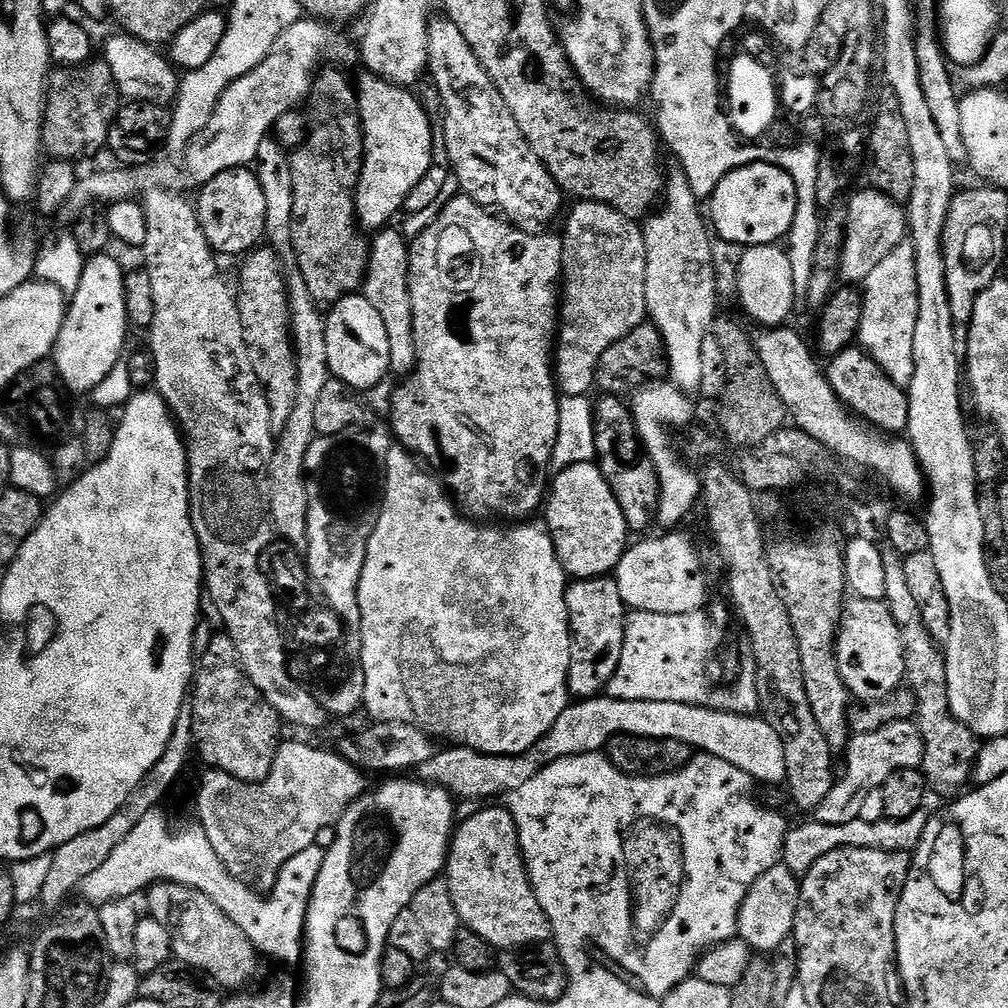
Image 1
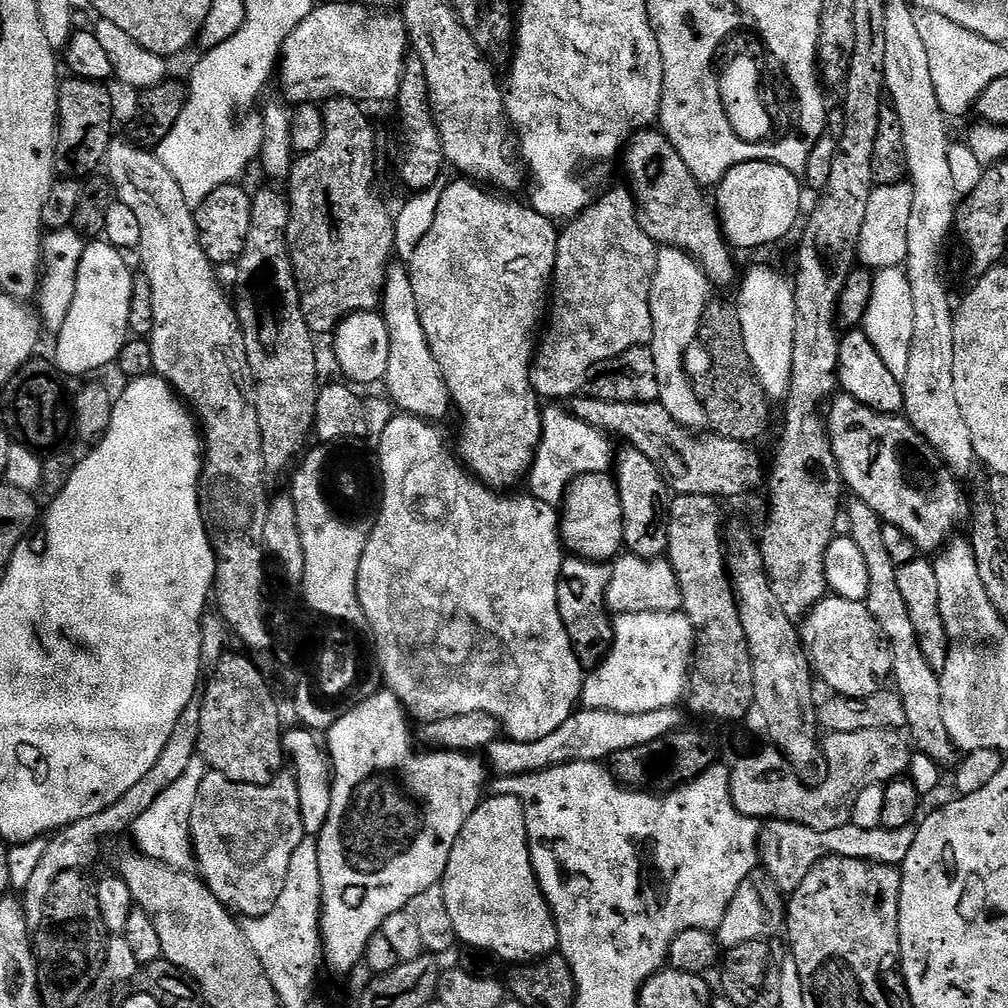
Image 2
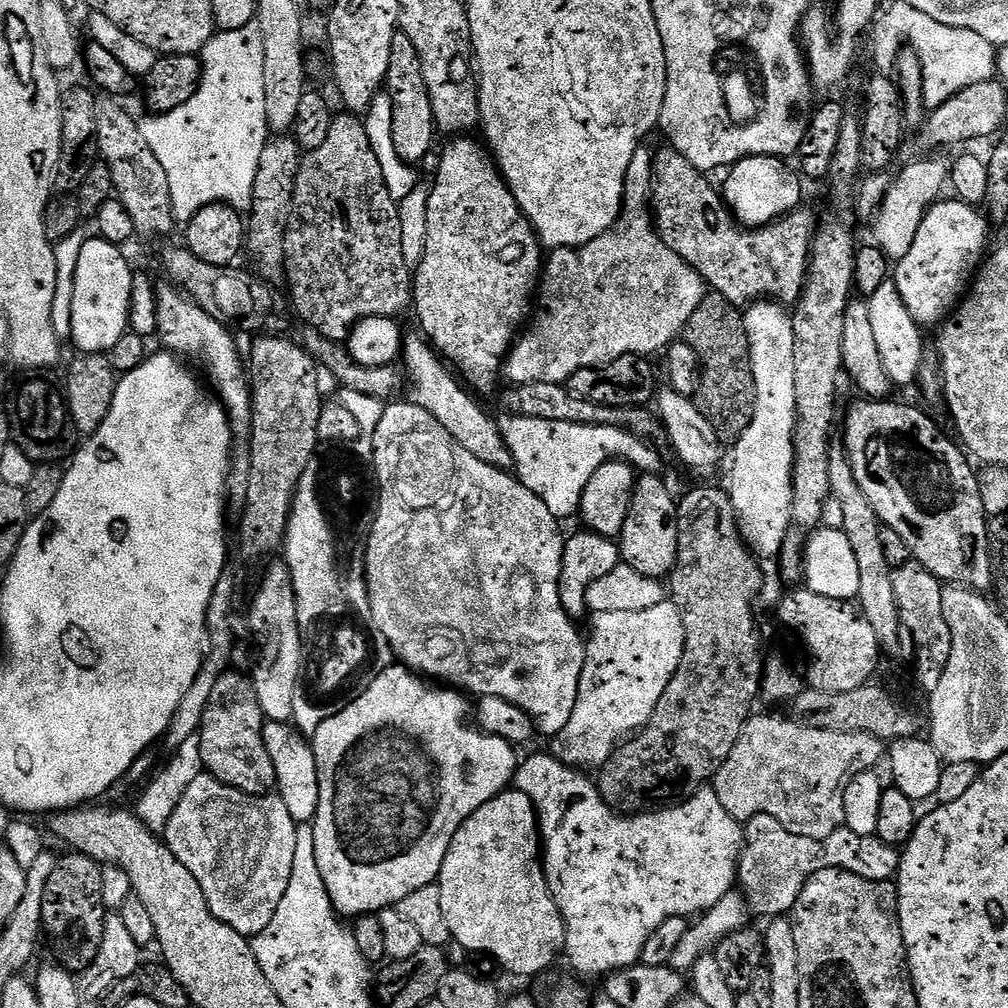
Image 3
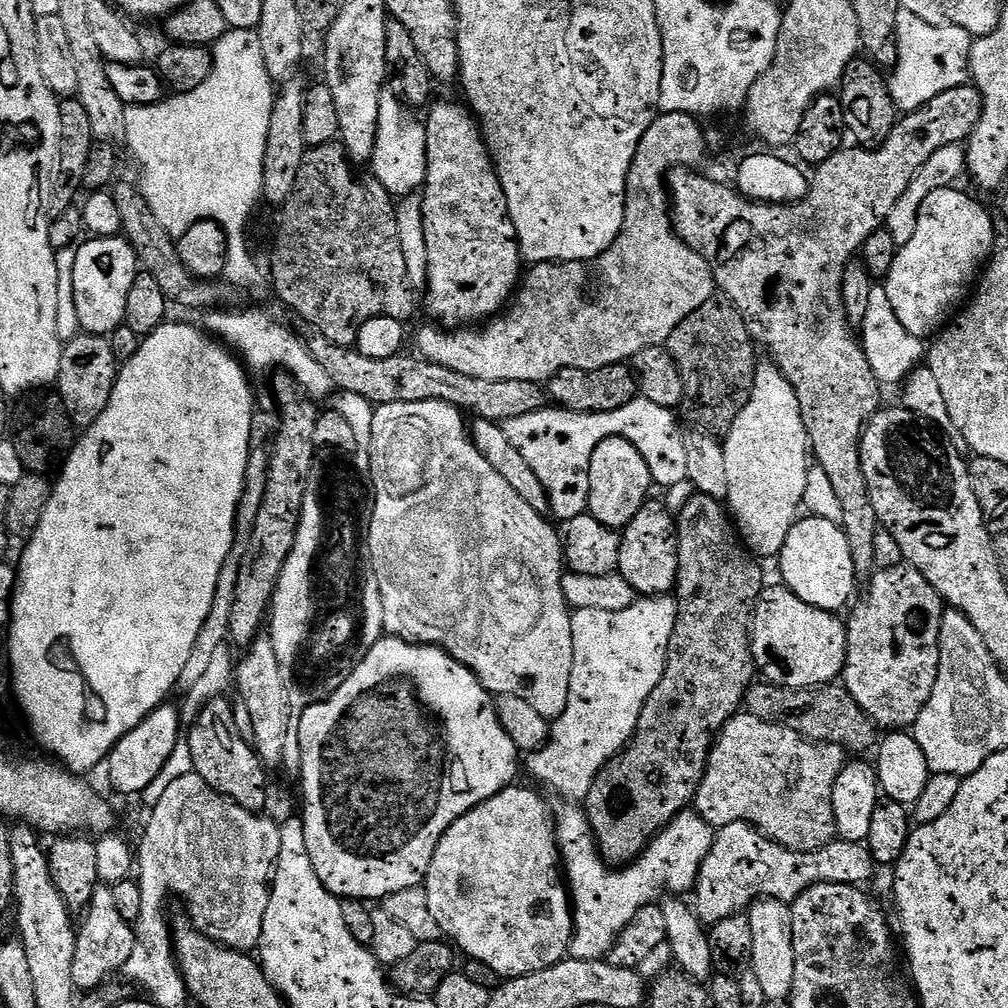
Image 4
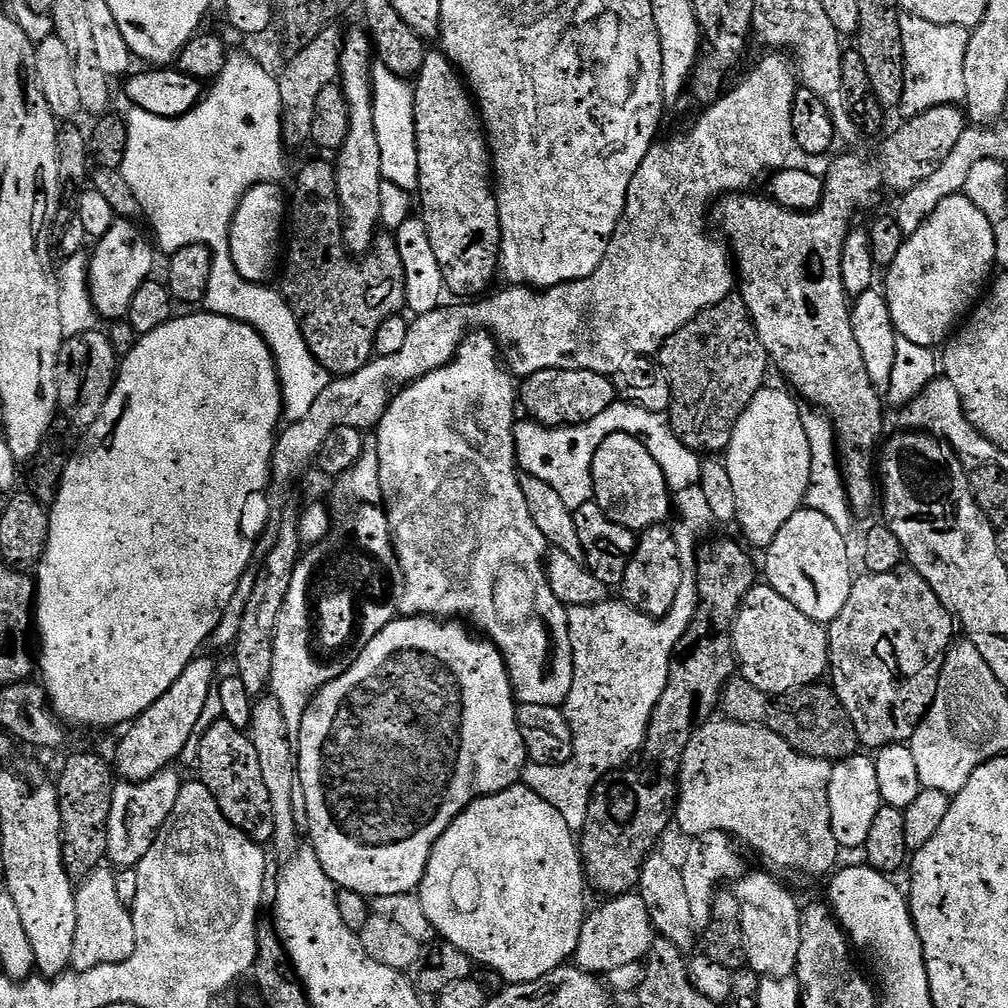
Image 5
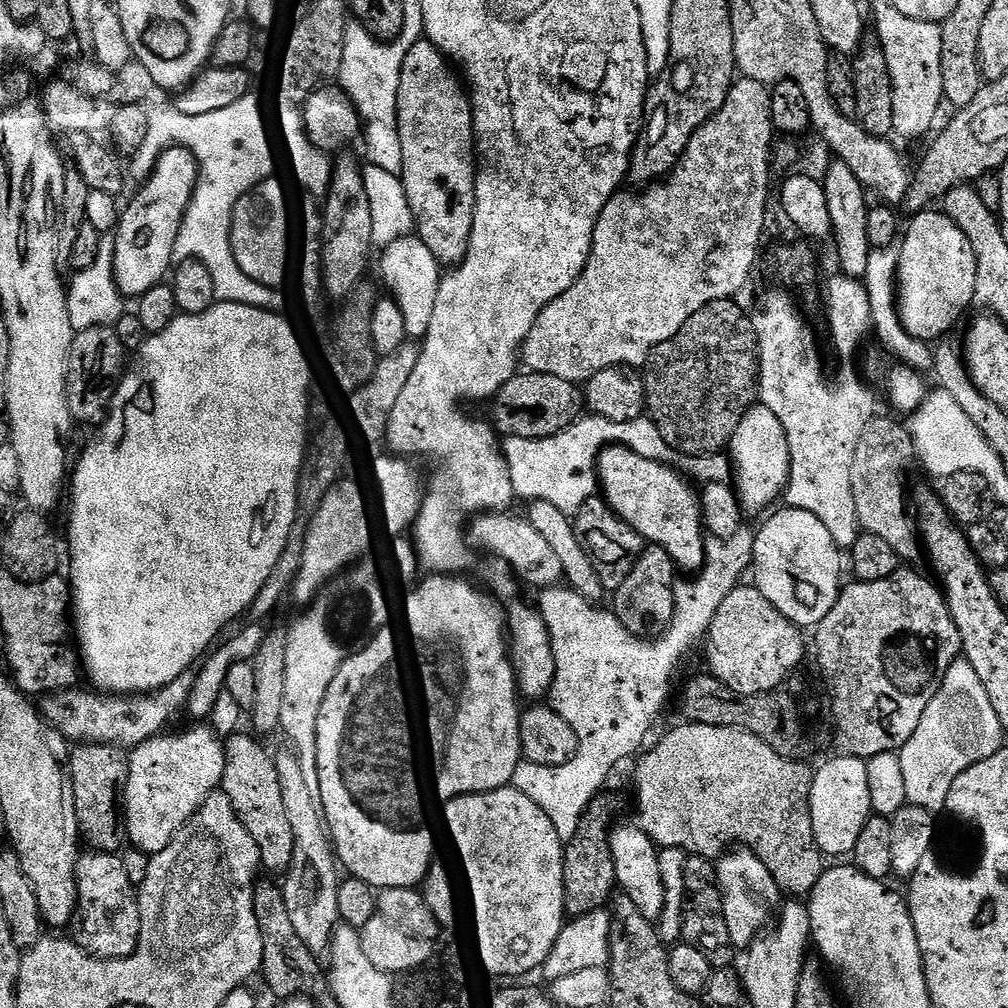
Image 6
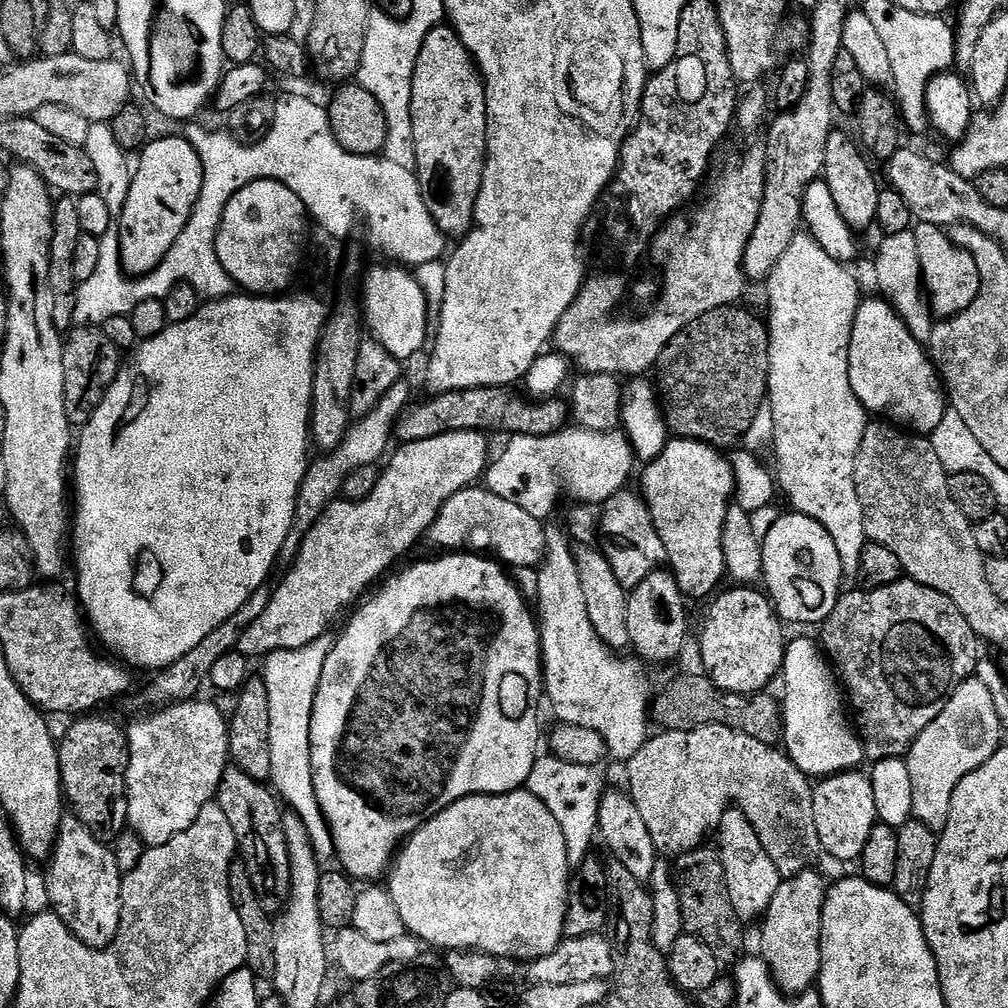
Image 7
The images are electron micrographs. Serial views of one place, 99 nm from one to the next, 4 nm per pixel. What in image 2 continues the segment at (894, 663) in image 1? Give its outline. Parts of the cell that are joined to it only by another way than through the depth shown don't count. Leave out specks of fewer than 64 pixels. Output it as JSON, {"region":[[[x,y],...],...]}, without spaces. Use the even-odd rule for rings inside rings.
{"region":[[[829,594],[820,600],[808,611],[808,615],[802,621],[802,643],[808,654],[809,665],[826,687],[838,696],[850,698],[866,698],[870,694],[881,691],[880,684],[889,679],[892,664],[889,647],[880,634],[878,622],[874,620],[868,609],[868,605],[862,600],[842,598],[835,594]]]}

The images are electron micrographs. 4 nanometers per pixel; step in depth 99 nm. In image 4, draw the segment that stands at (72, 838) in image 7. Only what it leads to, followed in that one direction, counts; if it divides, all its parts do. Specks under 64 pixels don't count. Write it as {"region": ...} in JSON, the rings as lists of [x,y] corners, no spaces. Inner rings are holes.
{"region":[[[101,886],[96,889],[90,906],[83,913],[84,925],[79,925],[74,946],[74,974],[72,981],[81,993],[95,992],[97,988],[105,987],[113,979],[115,972],[119,973],[130,962],[136,945],[136,930],[133,925],[118,914],[118,905],[114,902],[112,888]]]}

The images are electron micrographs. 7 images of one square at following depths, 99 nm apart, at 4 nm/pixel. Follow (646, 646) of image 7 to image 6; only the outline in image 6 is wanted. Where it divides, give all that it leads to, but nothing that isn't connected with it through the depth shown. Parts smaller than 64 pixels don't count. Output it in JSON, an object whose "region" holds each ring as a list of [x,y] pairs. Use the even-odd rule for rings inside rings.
{"region":[[[659,546],[645,547],[634,570],[615,589],[616,605],[614,611],[620,621],[628,627],[635,636],[655,638],[664,635],[668,627],[676,620],[676,586],[678,569],[674,558],[664,548]]]}

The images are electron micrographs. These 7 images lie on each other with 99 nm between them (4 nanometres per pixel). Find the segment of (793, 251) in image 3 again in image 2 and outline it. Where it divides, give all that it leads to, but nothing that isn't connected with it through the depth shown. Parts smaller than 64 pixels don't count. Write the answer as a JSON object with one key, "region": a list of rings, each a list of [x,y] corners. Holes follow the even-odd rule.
{"region":[[[659,130],[637,131],[623,149],[623,160],[624,172],[628,175],[626,184],[636,203],[638,226],[646,230],[648,239],[653,240],[658,246],[681,248],[683,252],[690,253],[700,263],[706,278],[713,286],[732,283],[735,285],[738,272],[736,276],[736,260],[732,257],[734,252],[724,238],[724,230],[720,227],[720,217],[714,211],[713,201],[709,197],[708,200],[704,197],[705,189],[694,178],[694,174],[690,174],[690,166],[682,162],[682,154],[674,150],[674,146],[664,137],[664,133]]]}

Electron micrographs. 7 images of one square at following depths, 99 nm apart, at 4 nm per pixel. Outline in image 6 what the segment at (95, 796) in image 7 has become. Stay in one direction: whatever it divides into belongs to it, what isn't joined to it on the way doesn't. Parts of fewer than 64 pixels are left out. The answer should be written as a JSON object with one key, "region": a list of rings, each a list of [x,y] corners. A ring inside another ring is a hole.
{"region":[[[79,744],[72,748],[73,752],[66,760],[66,788],[70,793],[70,812],[74,817],[75,827],[79,835],[89,844],[96,854],[116,854],[122,848],[122,816],[118,811],[118,793],[126,779],[126,756],[119,748],[108,745]]]}

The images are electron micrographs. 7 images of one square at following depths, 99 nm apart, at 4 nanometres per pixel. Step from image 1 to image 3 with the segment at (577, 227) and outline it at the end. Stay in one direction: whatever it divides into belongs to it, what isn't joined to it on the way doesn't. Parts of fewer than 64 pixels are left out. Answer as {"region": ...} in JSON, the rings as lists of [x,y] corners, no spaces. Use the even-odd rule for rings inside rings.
{"region":[[[642,146],[636,151],[634,158],[630,158],[630,170],[626,170],[624,197],[622,198],[620,213],[614,222],[614,226],[610,226],[610,230],[606,230],[606,234],[598,234],[598,238],[586,242],[581,248],[558,248],[547,253],[546,263],[542,268],[542,279],[538,284],[538,295],[534,300],[534,311],[530,316],[530,323],[523,329],[522,335],[517,339],[516,343],[512,345],[512,350],[504,361],[503,375],[507,379],[509,376],[509,381],[512,384],[550,382],[551,384],[567,385],[568,379],[574,374],[578,374],[578,370],[600,368],[604,364],[614,362],[623,356],[643,356],[648,358],[653,355],[651,352],[663,353],[668,345],[683,333],[684,327],[688,325],[690,318],[694,314],[694,310],[698,310],[698,306],[704,301],[706,295],[704,280],[688,263],[682,258],[678,258],[678,254],[674,254],[670,250],[670,246],[666,246],[662,242],[660,235],[656,233],[656,225],[652,219],[652,205],[650,203],[652,199],[653,155],[653,149],[650,150],[648,146]]]}

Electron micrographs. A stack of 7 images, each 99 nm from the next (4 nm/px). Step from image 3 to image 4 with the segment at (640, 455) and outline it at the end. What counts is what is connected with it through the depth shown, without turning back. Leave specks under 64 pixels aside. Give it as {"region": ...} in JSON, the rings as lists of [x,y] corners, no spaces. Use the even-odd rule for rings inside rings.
{"region":[[[637,398],[613,412],[567,412],[559,406],[546,406],[523,418],[510,418],[502,427],[506,438],[514,442],[514,450],[526,458],[530,470],[538,474],[538,482],[546,488],[551,515],[557,521],[570,522],[585,515],[590,498],[590,458],[606,438],[621,436],[628,440],[646,458],[653,485],[676,488],[687,481],[685,433],[680,432],[677,413]]]}

